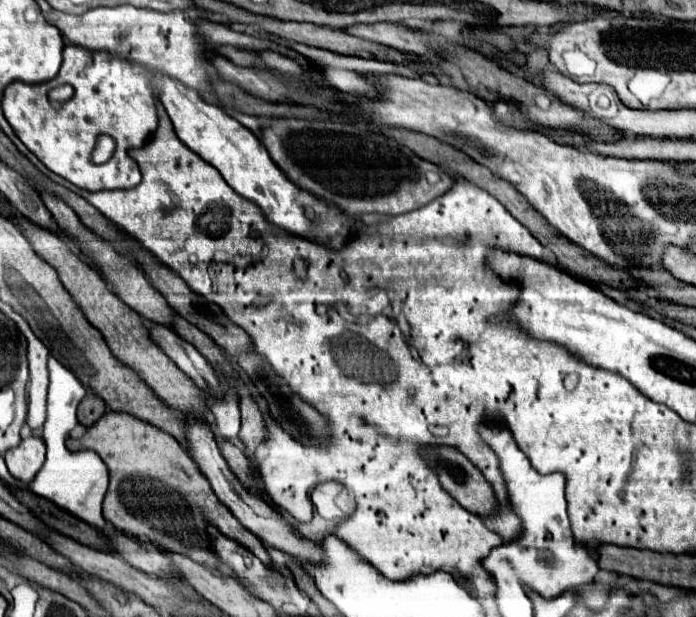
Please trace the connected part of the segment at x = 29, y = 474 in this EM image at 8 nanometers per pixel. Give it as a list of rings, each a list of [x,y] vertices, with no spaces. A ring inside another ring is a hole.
[[[40,437],[22,439],[22,443],[4,455],[8,471],[18,481],[32,481],[44,463],[46,445]]]

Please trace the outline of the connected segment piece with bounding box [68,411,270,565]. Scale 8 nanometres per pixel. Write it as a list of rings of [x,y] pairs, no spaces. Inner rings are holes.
[[[110,411],[88,427],[80,439],[70,441],[68,449],[92,449],[108,465],[110,487],[104,499],[104,519],[110,521],[116,531],[150,541],[164,551],[182,553],[198,563],[206,563],[206,555],[210,553],[210,537],[206,529],[214,525],[222,535],[252,551],[264,565],[270,565],[270,557],[262,541],[242,527],[230,509],[218,501],[208,479],[172,435],[134,415]],[[162,467],[168,467],[172,473],[182,471],[186,475],[182,491],[160,479]]]

